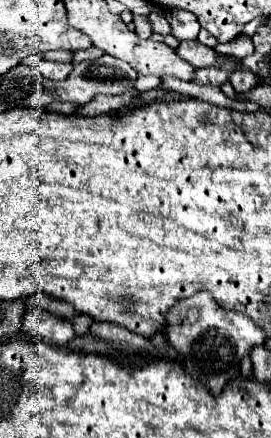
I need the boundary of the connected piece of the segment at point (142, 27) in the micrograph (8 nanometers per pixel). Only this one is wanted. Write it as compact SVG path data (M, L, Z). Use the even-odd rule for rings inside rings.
M133 16L133 24L135 24L135 34L141 38L149 38L153 34L149 16Z

